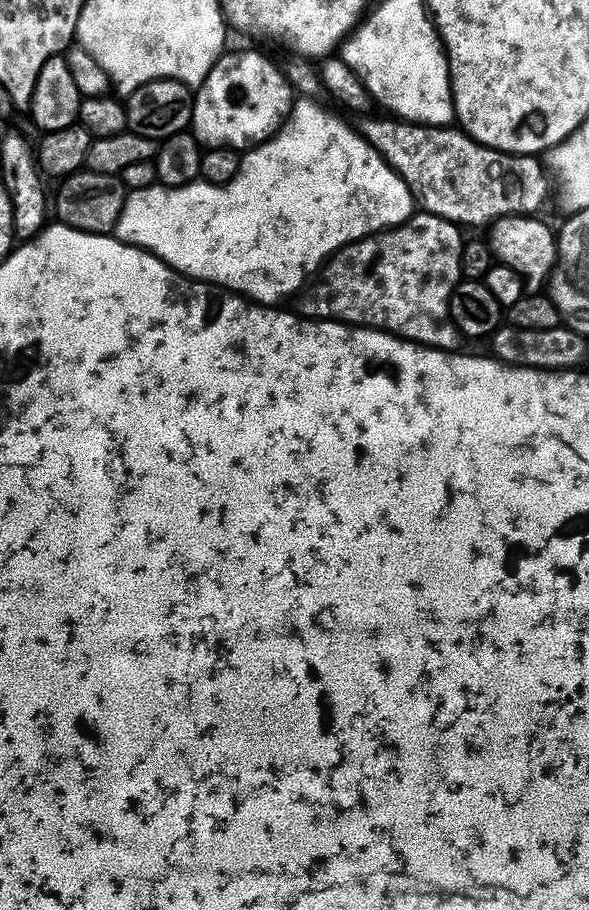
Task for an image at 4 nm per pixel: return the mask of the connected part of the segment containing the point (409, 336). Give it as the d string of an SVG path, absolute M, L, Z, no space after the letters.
M416 214L413 215L411 220L407 220L401 228L389 228L387 232L382 232L378 236L368 236L365 240L360 241L359 244L351 244L350 246L340 249L323 269L322 281L324 280L324 284L318 285L316 293L305 302L304 309L302 309L303 315L318 320L334 320L341 324L358 328L375 328L377 332L388 332L392 336L400 337L401 340L411 340L412 343L422 344L426 348L439 348L441 350L459 349L456 347L462 343L462 337L460 331L458 331L455 324L452 323L450 302L452 301L454 290L462 283L460 267L462 266L462 254L464 253L466 240L465 237L460 237L460 232L461 229L457 227L457 225L442 219L441 216Z

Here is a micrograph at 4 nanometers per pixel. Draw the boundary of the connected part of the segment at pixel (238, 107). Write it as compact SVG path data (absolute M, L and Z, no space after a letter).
M236 52L225 54L210 70L206 82L198 89L194 96L196 109L192 115L192 128L197 140L205 149L235 148L237 150L251 150L257 144L264 144L272 139L283 128L284 123L292 114L294 93L287 76L279 67L275 68L260 52Z

